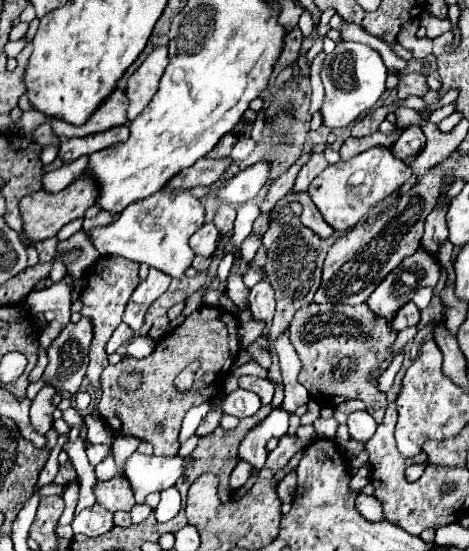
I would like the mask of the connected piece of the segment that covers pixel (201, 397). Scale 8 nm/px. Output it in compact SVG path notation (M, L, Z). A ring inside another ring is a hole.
M202 305L192 315L188 315L186 321L174 333L164 335L156 343L152 355L144 359L134 359L126 355L122 357L120 363L108 365L102 373L102 397L98 403L98 411L104 423L108 423L112 433L116 435L130 435L150 442L155 456L168 455L168 453L171 453L171 456L176 455L179 450L178 433L186 411L194 405L202 405L214 399L220 389L220 383L224 383L224 379L228 377L228 371L240 351L238 327L240 323L236 315L232 315L230 311L222 307L218 311L218 307ZM194 361L198 361L200 367L196 371L192 389L180 393L174 387L174 379ZM132 369L140 369L144 373L142 385L130 393L120 391L120 387L116 387L118 375L122 371L132 371ZM154 425L162 425L164 431L156 433Z

